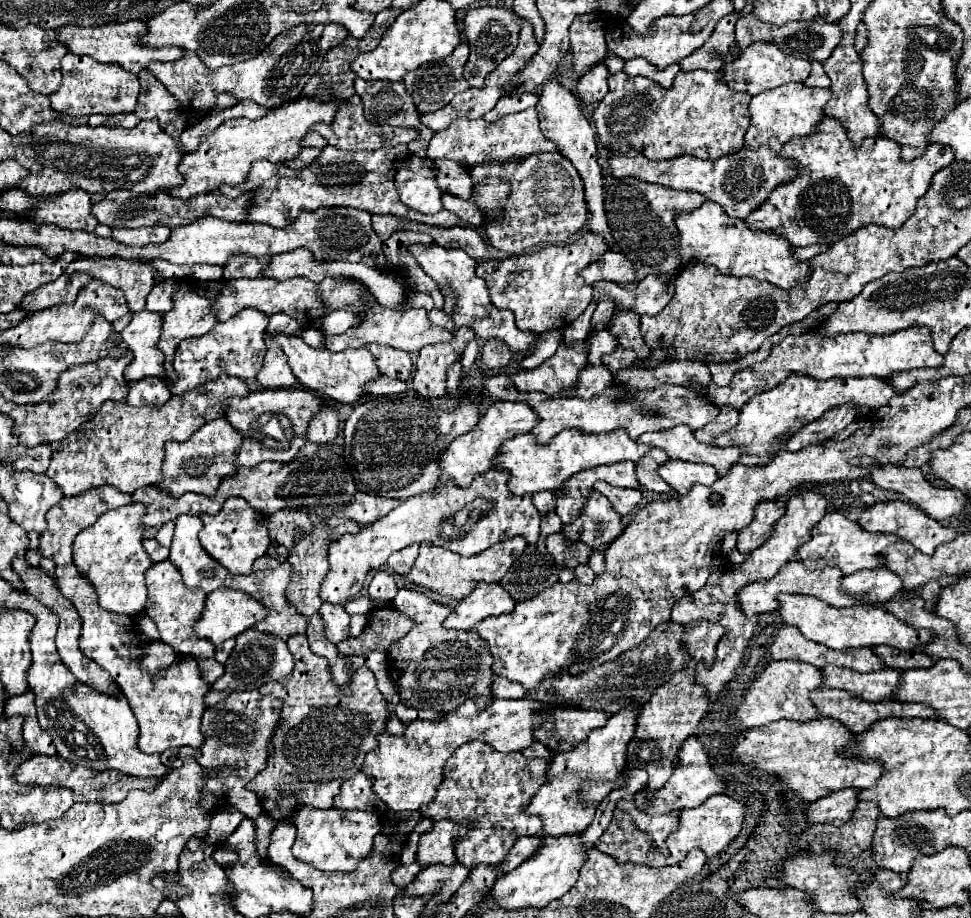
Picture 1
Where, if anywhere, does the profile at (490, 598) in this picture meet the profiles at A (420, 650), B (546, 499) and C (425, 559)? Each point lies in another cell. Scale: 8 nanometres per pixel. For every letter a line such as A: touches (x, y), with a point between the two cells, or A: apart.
A: touches (453, 628)
B: apart
C: touches (475, 587)

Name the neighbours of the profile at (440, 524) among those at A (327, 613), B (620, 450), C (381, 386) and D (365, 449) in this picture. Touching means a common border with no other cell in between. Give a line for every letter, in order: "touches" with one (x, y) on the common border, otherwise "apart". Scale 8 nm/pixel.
A: touches (333, 603)
B: touches (508, 481)
C: apart
D: touches (420, 493)

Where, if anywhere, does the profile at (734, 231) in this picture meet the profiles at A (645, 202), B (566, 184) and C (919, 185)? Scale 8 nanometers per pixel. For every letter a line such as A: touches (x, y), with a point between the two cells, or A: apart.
A: touches (679, 232)
B: apart
C: touches (772, 232)

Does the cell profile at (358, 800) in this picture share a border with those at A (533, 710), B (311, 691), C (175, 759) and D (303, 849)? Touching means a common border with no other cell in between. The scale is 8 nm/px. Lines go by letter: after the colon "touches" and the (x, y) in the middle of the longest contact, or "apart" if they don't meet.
A: touches (380, 799)
B: touches (341, 786)
C: apart
D: touches (358, 810)

